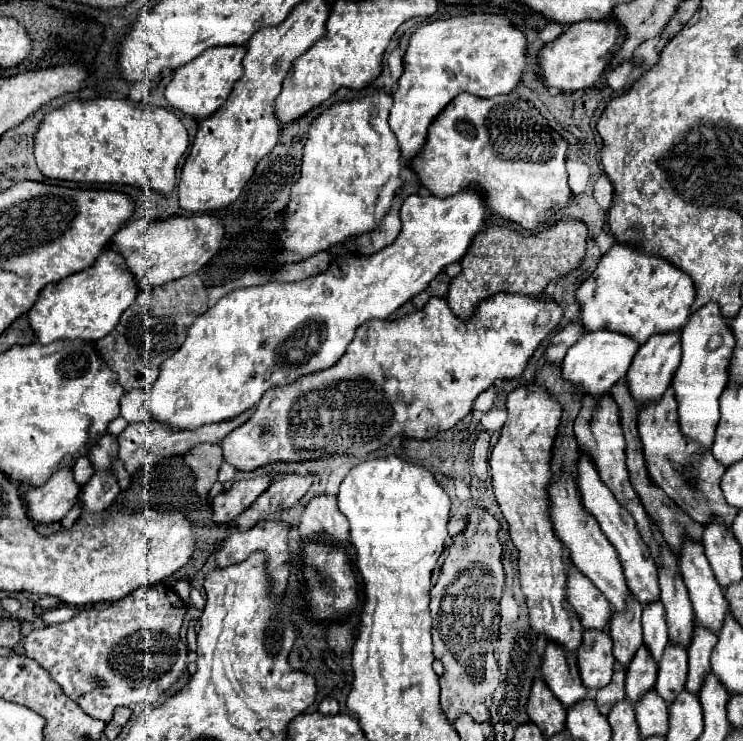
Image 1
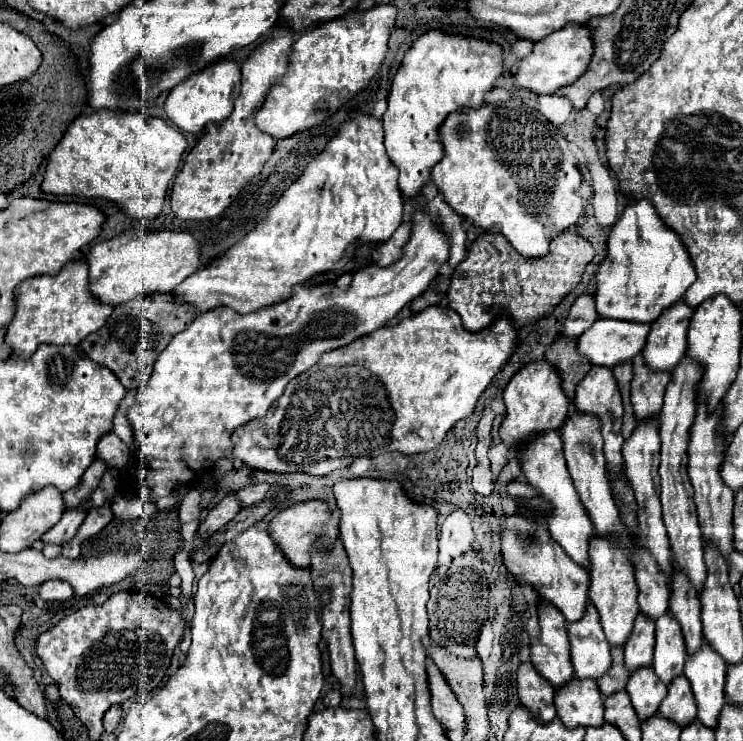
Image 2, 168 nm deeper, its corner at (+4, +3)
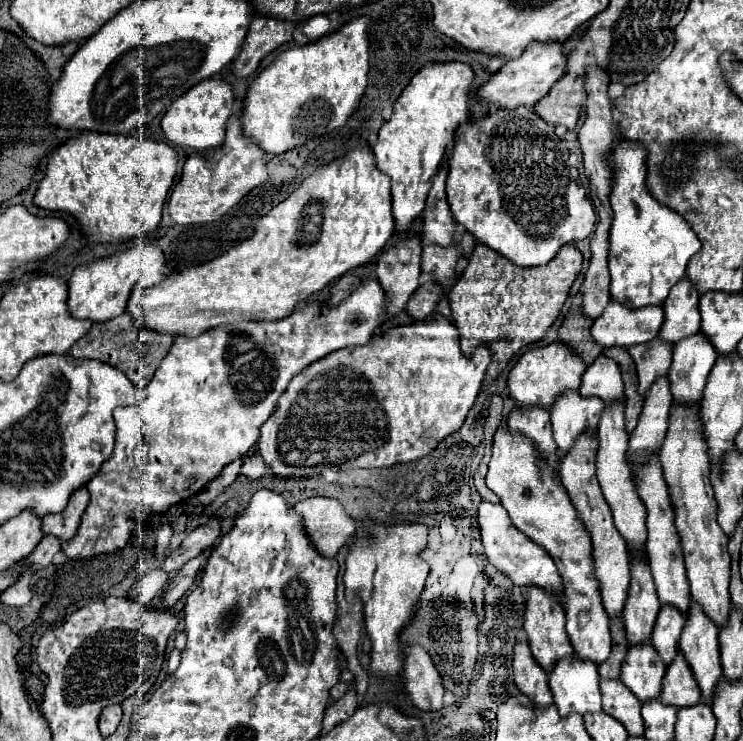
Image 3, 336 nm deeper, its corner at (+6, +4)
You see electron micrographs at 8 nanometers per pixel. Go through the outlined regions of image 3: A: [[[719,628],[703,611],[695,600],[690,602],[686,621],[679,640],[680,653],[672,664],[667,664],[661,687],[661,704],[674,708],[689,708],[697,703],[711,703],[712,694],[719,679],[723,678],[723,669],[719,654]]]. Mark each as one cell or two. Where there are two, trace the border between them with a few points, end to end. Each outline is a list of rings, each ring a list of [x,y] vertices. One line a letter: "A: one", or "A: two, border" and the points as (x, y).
A: two, border (680, 652), (688, 662), (700, 689), (702, 701)

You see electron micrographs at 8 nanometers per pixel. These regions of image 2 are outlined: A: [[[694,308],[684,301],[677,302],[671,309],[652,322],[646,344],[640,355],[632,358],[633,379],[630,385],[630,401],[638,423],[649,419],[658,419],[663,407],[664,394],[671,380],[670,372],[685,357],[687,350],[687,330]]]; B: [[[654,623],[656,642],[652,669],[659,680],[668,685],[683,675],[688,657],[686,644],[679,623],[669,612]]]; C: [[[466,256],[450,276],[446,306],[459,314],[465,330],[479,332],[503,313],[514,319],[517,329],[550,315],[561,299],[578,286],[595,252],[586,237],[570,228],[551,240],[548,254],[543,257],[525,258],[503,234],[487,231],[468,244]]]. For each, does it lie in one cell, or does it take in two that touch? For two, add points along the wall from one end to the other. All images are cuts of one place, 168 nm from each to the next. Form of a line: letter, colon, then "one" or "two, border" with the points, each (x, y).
A: two, border (640, 354), (643, 363), (652, 372), (669, 373)
B: one
C: one

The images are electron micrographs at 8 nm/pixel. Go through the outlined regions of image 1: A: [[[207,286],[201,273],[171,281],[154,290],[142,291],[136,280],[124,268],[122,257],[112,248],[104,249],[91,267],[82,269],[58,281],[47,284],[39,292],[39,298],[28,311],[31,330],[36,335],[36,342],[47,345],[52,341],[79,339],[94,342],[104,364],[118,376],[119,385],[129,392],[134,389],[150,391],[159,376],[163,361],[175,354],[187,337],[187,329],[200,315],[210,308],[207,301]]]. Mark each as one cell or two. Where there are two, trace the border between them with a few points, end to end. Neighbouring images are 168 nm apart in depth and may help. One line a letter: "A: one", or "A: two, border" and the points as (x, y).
A: two, border (141, 289), (134, 301), (120, 315), (116, 325), (94, 342)

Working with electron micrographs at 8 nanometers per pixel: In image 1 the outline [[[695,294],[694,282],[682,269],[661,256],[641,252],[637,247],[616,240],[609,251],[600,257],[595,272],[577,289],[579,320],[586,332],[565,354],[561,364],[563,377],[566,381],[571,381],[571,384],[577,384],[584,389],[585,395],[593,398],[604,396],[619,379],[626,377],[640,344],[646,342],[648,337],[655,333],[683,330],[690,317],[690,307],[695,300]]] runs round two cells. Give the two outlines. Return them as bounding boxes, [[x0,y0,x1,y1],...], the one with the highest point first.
[[577,240,695,344],[561,329,639,398]]

